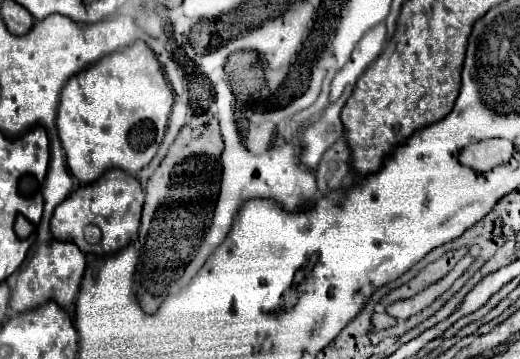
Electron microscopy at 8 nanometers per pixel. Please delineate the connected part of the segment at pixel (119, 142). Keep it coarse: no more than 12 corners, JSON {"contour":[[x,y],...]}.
{"contour":[[140,40],[70,78],[56,126],[72,176],[136,174],[174,94]]}

